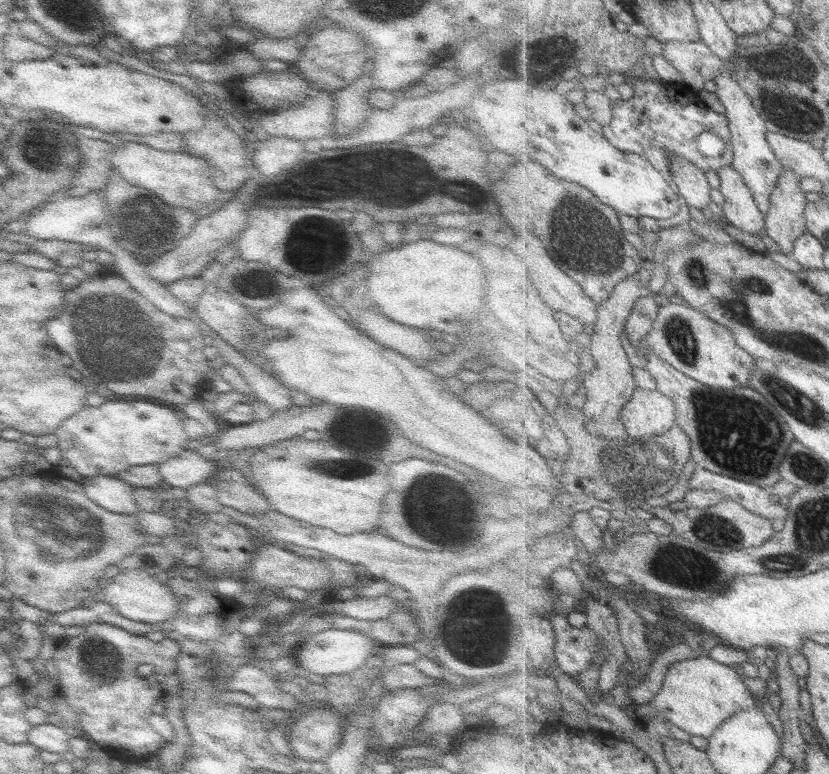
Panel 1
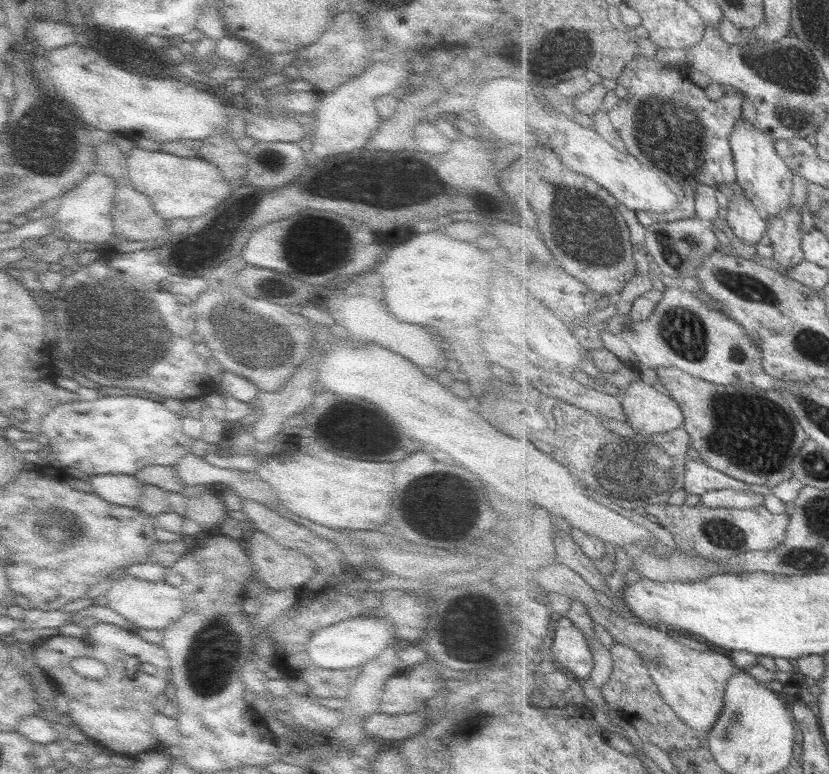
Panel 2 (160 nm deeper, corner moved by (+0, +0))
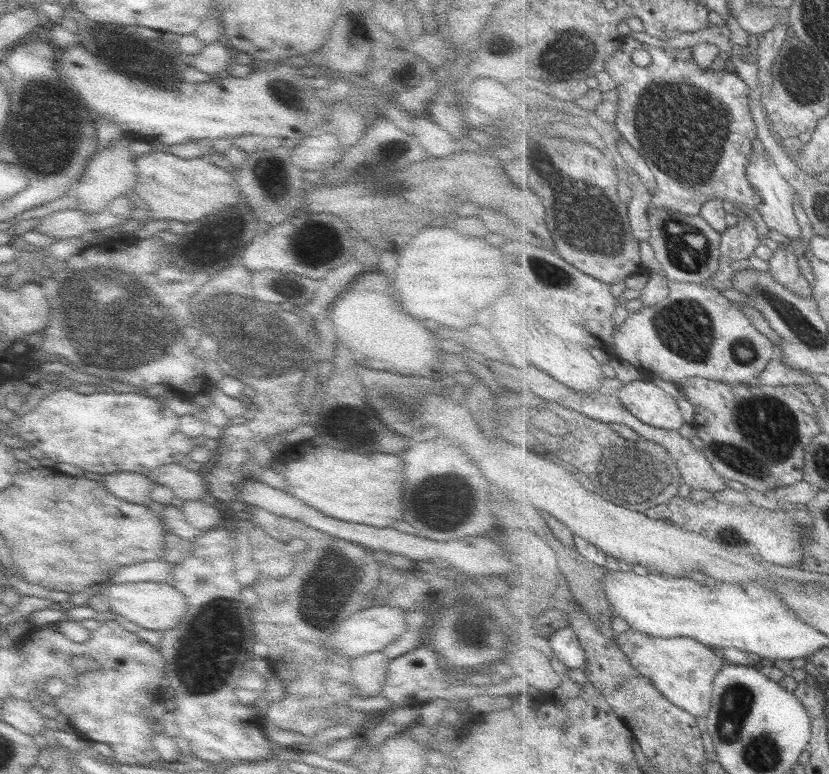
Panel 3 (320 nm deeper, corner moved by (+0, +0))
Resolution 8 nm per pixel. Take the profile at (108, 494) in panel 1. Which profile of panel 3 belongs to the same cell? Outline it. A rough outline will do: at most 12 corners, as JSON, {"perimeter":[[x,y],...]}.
{"perimeter":[[139,473],[103,475],[107,490],[133,504],[150,501],[154,482]]}

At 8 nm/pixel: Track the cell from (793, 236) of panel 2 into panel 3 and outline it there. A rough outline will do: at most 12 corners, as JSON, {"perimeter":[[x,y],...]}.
{"perimeter":[[778,244],[770,275],[801,296],[812,296],[791,246]]}

